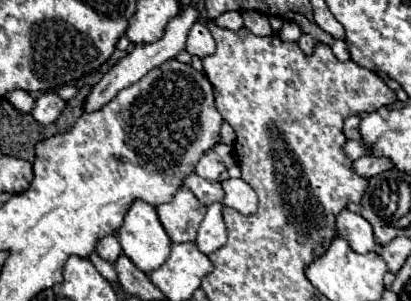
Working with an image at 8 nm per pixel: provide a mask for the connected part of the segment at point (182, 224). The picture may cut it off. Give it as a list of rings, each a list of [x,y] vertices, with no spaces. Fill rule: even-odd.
[[[180,187],[170,203],[156,207],[156,213],[172,243],[186,243],[196,239],[196,229],[206,215],[206,205],[202,205],[190,189]]]

